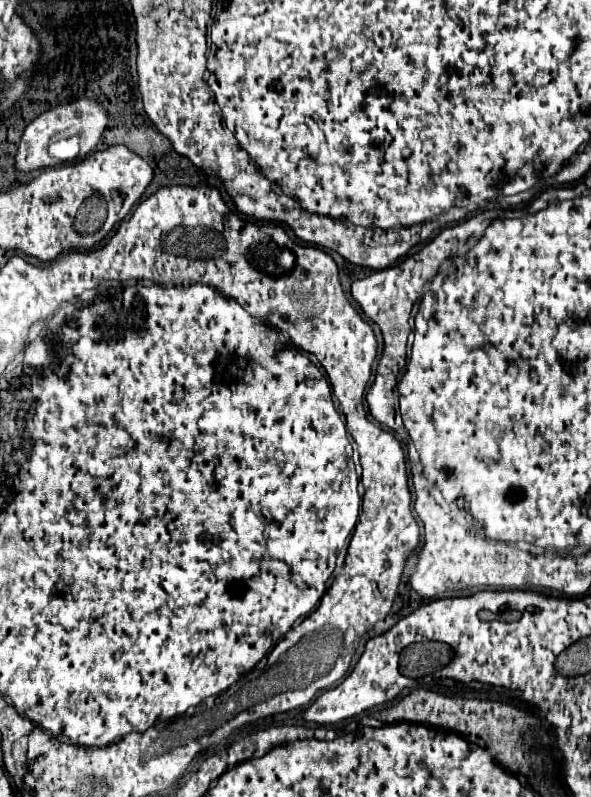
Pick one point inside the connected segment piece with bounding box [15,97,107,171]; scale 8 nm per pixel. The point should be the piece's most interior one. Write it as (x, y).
(87, 116)

